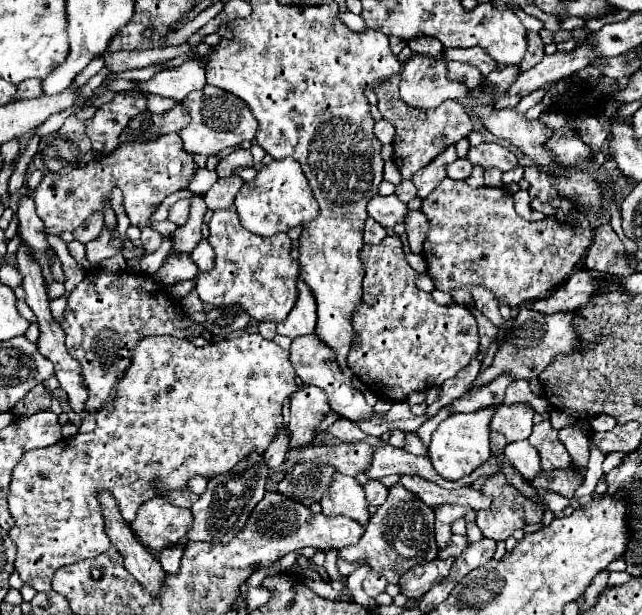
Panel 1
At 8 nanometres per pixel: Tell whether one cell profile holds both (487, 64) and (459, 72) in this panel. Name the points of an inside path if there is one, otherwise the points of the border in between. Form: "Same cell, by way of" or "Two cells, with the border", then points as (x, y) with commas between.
Two cells, with the border (446, 63), (455, 61), (469, 64), (469, 66), (477, 68), (484, 77)

